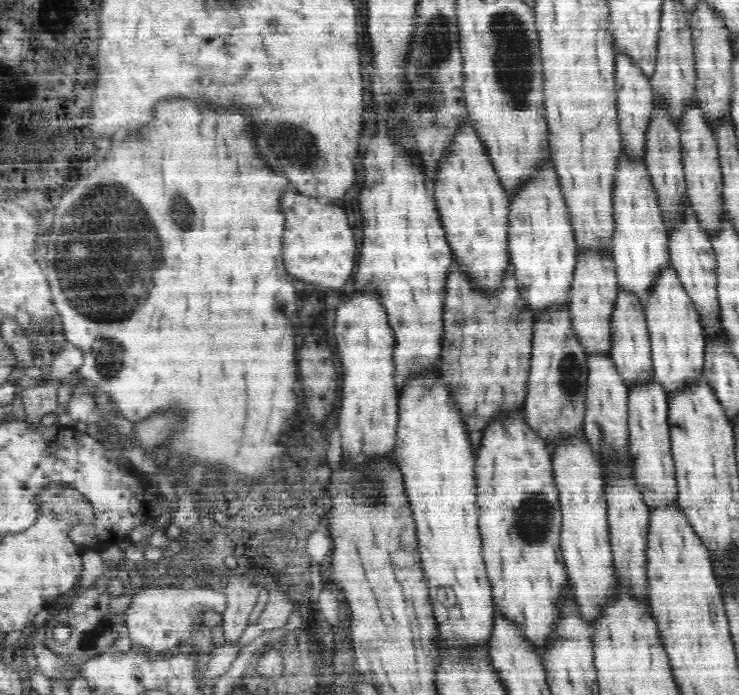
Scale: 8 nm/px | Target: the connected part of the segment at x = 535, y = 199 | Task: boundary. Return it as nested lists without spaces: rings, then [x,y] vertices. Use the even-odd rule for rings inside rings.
[[[554,164],[544,166],[532,182],[512,196],[508,223],[510,264],[517,292],[532,312],[533,322],[540,314],[560,310],[570,301],[571,282],[578,264],[577,244],[569,221],[568,209],[556,178]]]

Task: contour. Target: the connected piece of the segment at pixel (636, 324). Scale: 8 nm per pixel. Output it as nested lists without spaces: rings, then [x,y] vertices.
[[[619,289],[616,304],[611,314],[612,349],[609,356],[617,367],[617,373],[629,391],[654,380],[655,371],[651,358],[651,339],[641,302],[629,296],[624,289]]]

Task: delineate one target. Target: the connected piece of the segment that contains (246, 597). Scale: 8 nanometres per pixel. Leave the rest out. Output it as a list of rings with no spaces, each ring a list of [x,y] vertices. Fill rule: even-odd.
[[[243,574],[231,578],[228,584],[223,585],[222,590],[228,597],[228,606],[222,612],[223,623],[221,630],[225,636],[225,642],[232,644],[238,642],[249,626],[250,614],[256,606],[259,588]]]

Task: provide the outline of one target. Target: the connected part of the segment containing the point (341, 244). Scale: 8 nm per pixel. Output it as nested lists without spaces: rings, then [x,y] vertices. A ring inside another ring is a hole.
[[[288,190],[283,198],[284,216],[284,266],[288,274],[310,284],[322,284],[328,288],[340,288],[348,282],[356,266],[354,232],[342,208],[320,204],[314,198],[296,190]]]

